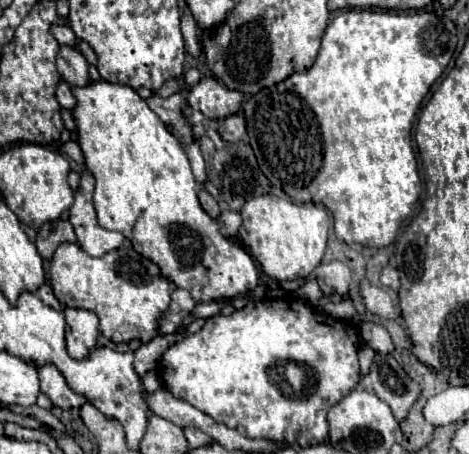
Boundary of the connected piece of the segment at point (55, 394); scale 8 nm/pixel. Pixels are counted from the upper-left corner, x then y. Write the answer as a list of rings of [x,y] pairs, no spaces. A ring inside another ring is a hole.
[[[50,364],[40,366],[38,374],[40,374],[40,390],[52,400],[54,406],[66,410],[66,408],[80,408],[86,402],[86,398],[72,392],[72,388],[66,384],[64,376],[56,366]]]

